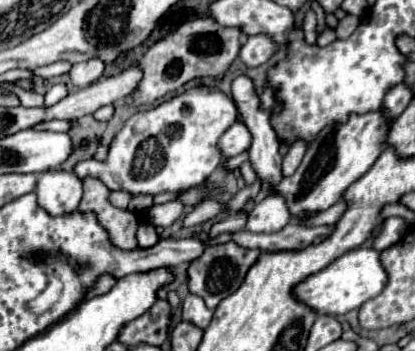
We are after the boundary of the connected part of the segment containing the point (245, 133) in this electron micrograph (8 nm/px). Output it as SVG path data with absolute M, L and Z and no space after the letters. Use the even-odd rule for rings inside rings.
M243 121L233 123L219 139L219 147L225 157L235 157L251 147L251 133L243 125Z

